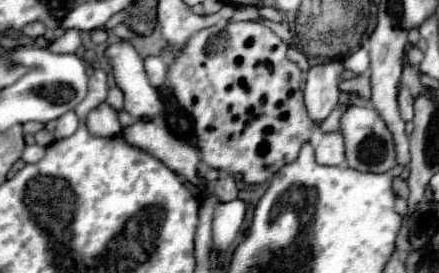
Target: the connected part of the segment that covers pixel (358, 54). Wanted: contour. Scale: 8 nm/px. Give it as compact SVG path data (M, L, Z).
M365 46L357 48L353 54L349 54L349 56L345 58L343 64L345 64L347 70L353 70L353 72L357 72L357 74L367 72L367 68L369 68L369 52L367 52L367 48L365 48Z

